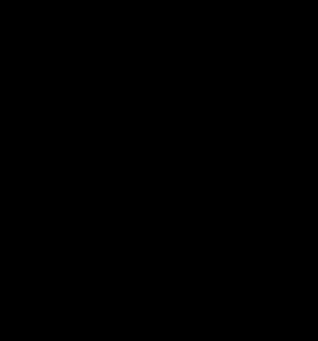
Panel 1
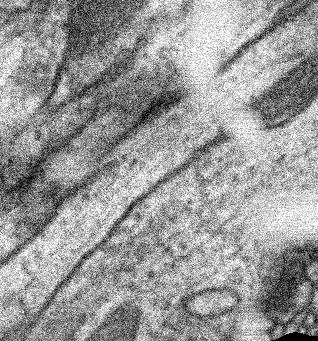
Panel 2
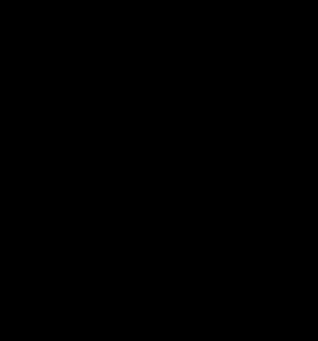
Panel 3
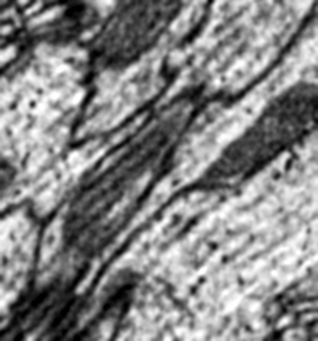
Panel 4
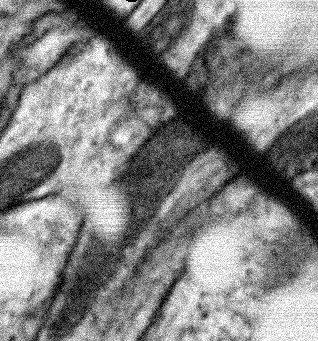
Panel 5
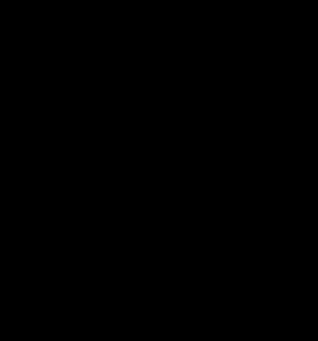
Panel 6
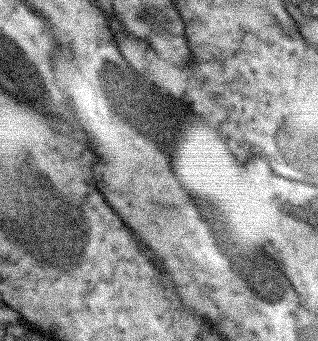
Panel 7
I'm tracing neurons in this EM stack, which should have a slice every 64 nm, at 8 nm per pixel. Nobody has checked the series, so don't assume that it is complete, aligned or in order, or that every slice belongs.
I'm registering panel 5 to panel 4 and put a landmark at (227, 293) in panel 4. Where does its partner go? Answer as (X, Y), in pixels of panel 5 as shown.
(278, 287)

